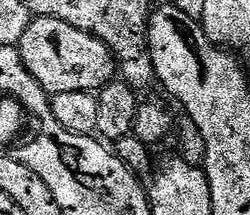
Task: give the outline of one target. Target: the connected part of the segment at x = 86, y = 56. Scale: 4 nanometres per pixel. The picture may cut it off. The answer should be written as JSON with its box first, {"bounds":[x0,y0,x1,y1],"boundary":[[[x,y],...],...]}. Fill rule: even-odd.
{"bounds":[17,17,114,94],"boundary":[[[35,17],[17,43],[25,68],[48,94],[96,92],[109,83],[114,68],[107,46],[94,35],[82,32],[56,17]]]}

